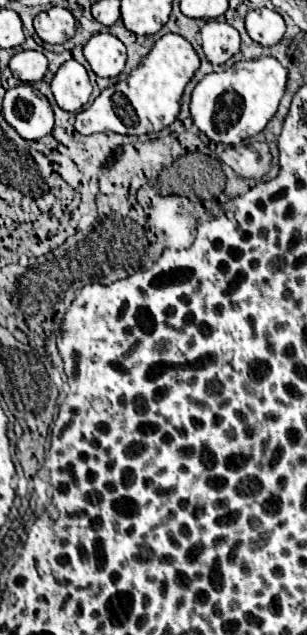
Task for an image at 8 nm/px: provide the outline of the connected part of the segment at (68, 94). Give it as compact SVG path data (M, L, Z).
M67 60L55 74L51 82L51 90L55 94L57 104L63 110L75 112L81 110L91 96L91 82L83 64L75 60Z

